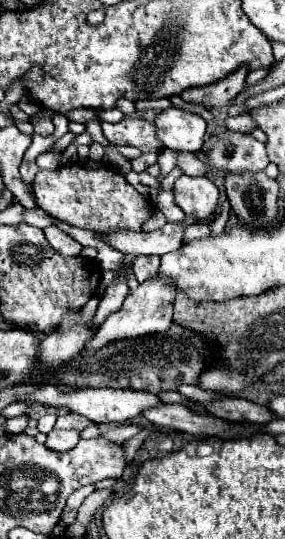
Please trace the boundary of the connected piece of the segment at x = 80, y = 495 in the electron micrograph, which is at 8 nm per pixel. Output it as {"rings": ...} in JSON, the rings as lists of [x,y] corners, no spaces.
{"rings":[[[85,485],[85,487],[77,489],[73,495],[69,495],[69,499],[67,499],[67,505],[65,505],[65,511],[79,509],[79,507],[81,507],[81,503],[85,501],[85,497],[87,497],[89,493],[93,493],[93,491],[95,491],[95,487],[93,487],[93,485]]]}

